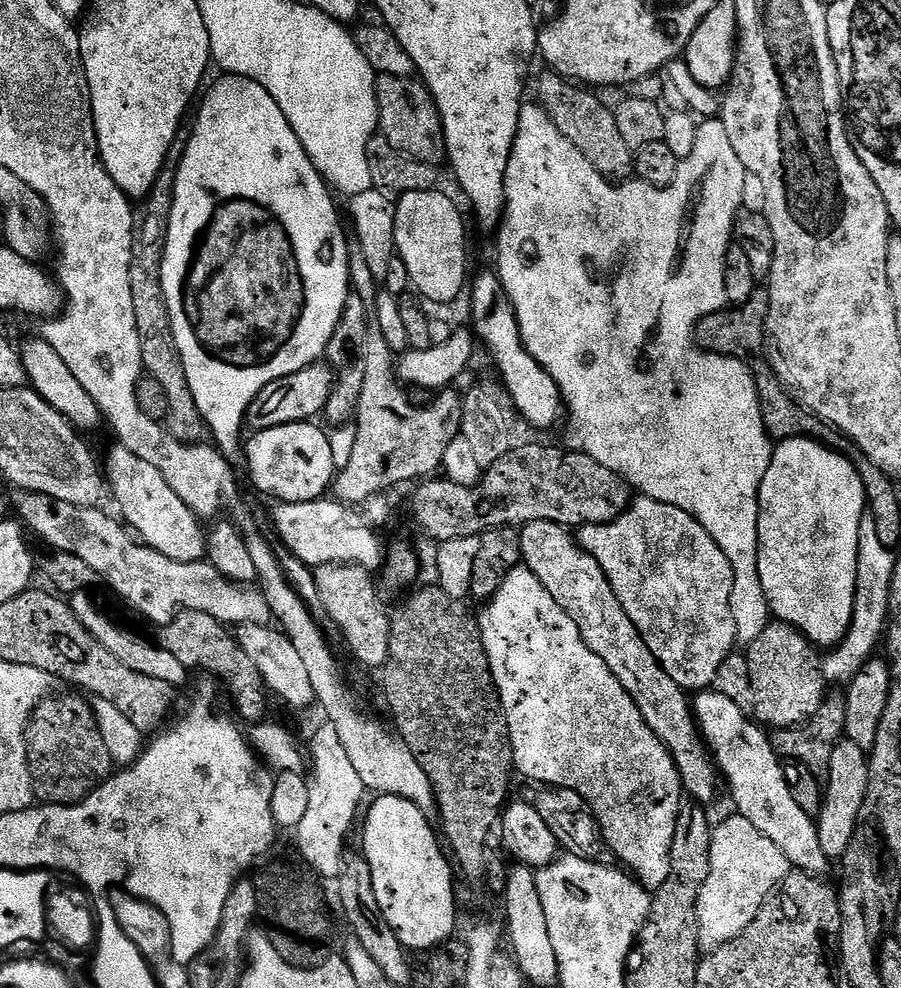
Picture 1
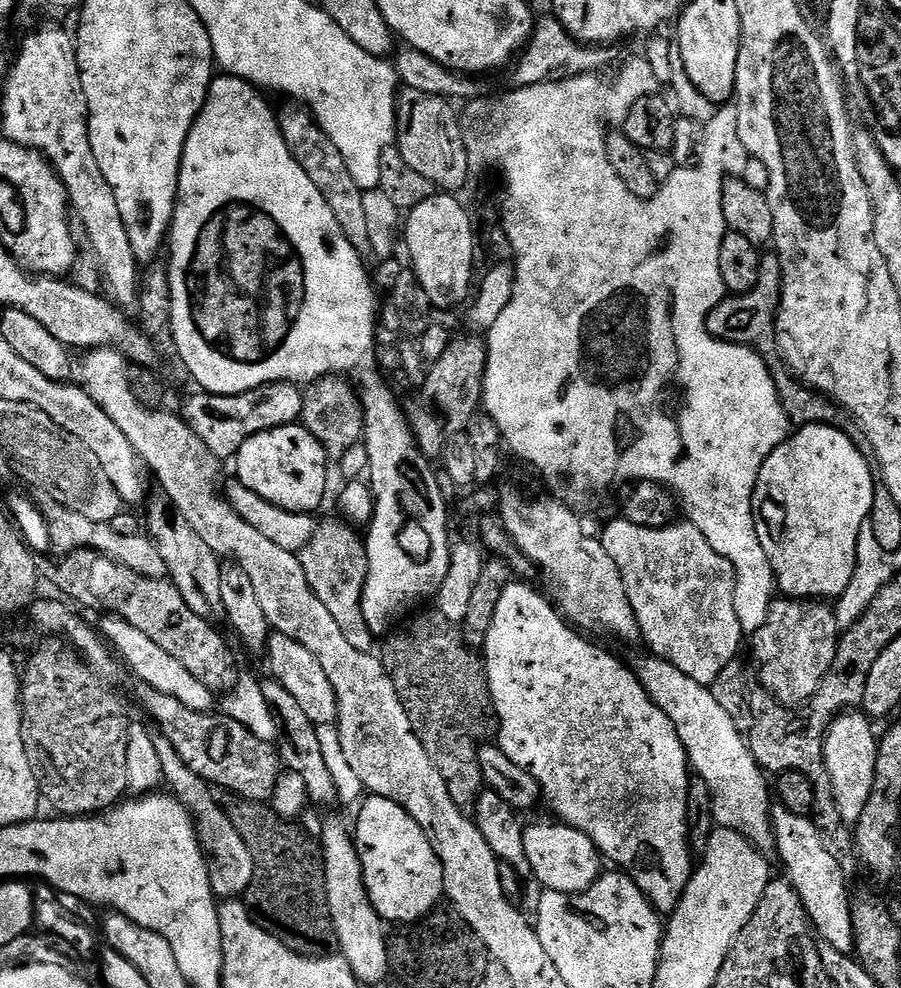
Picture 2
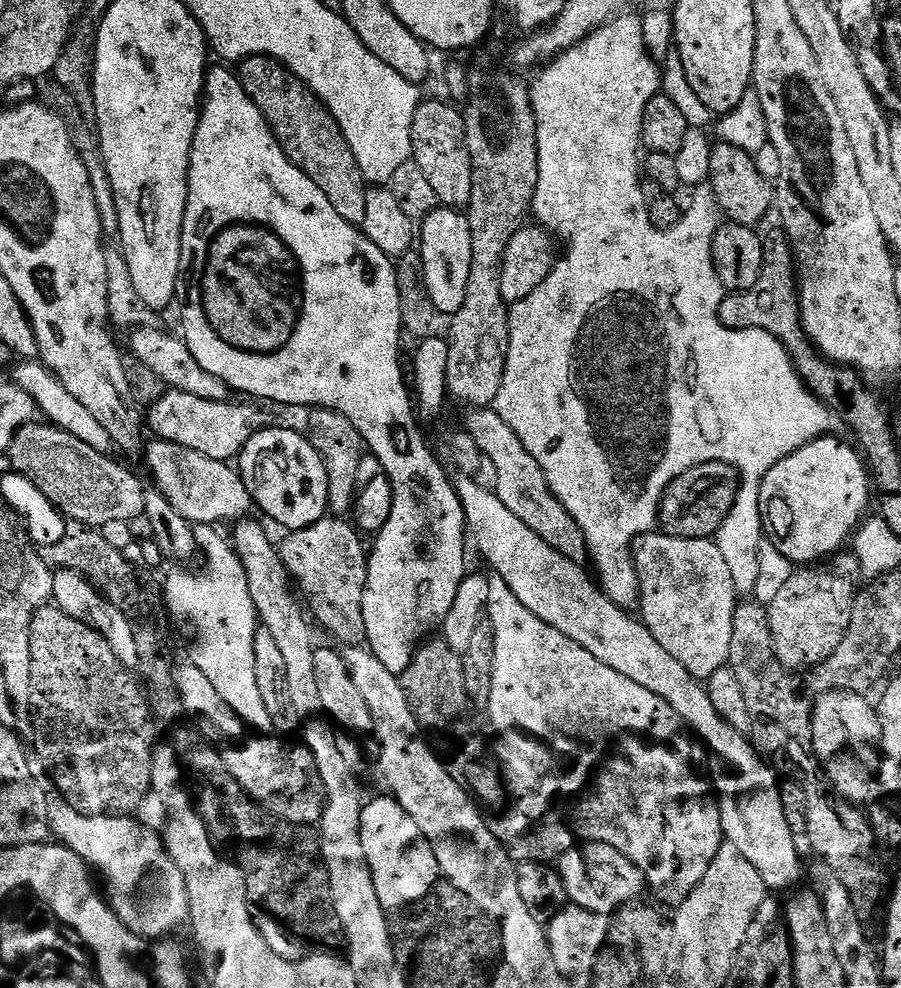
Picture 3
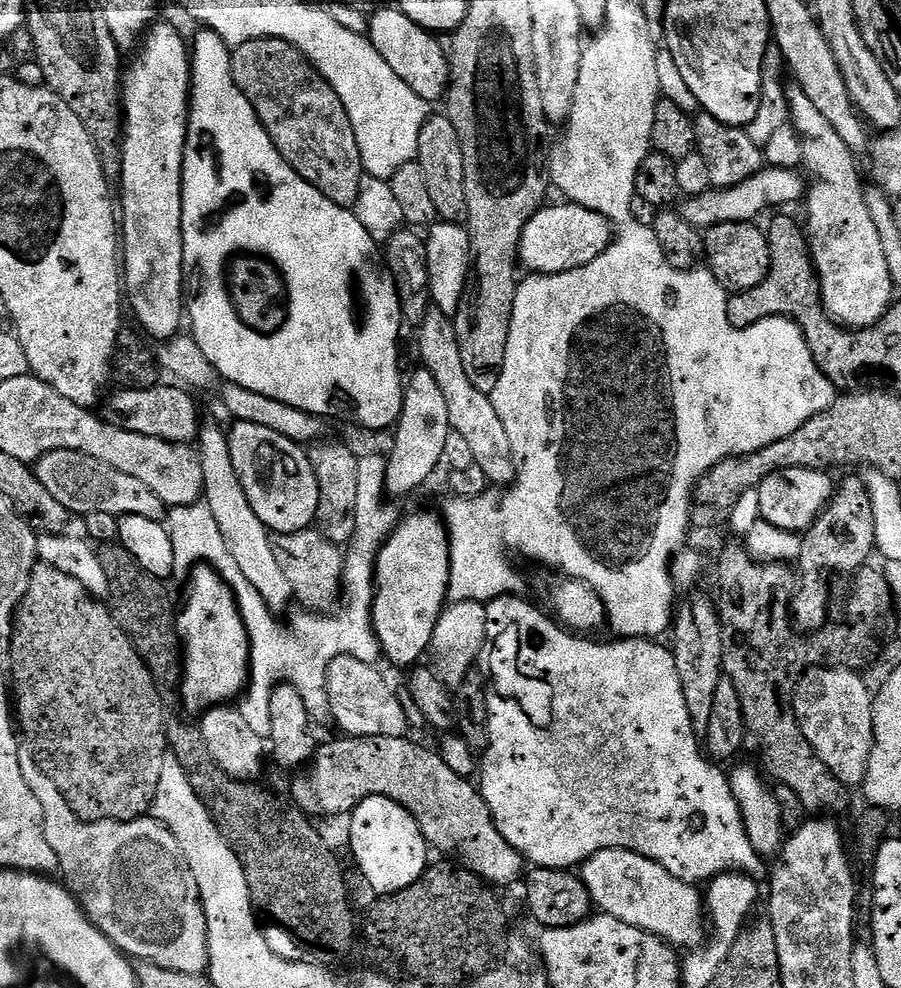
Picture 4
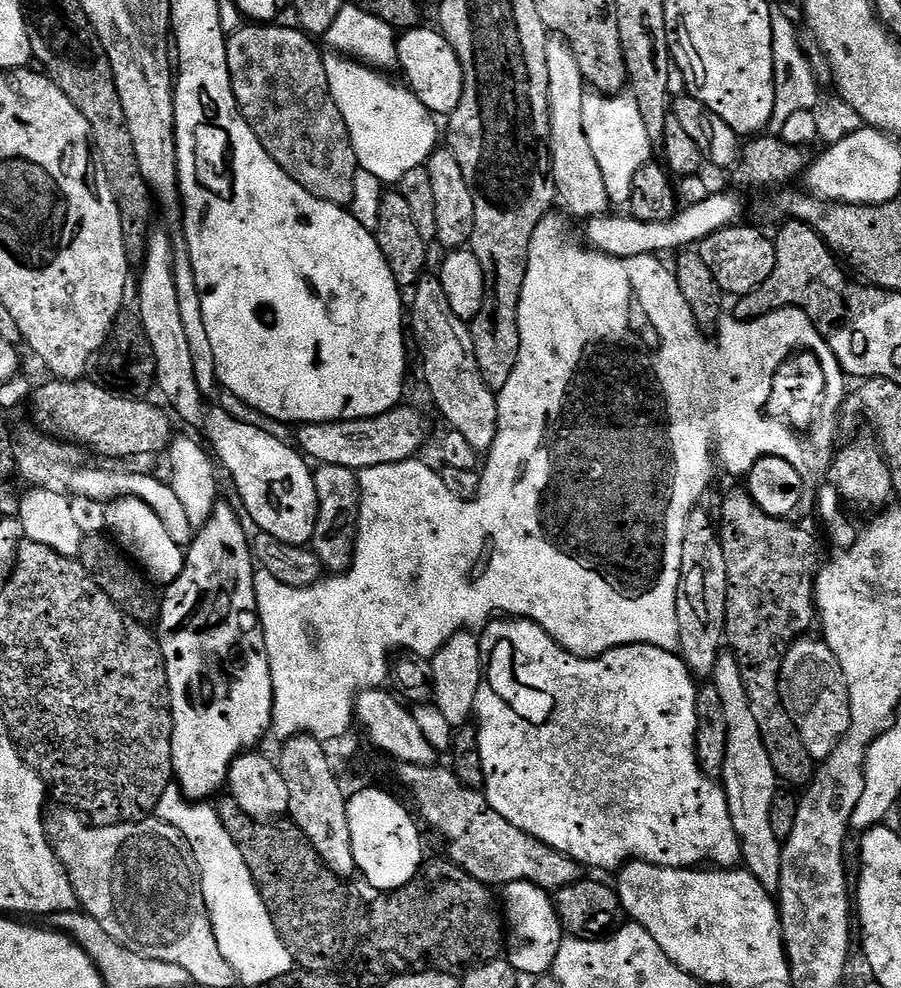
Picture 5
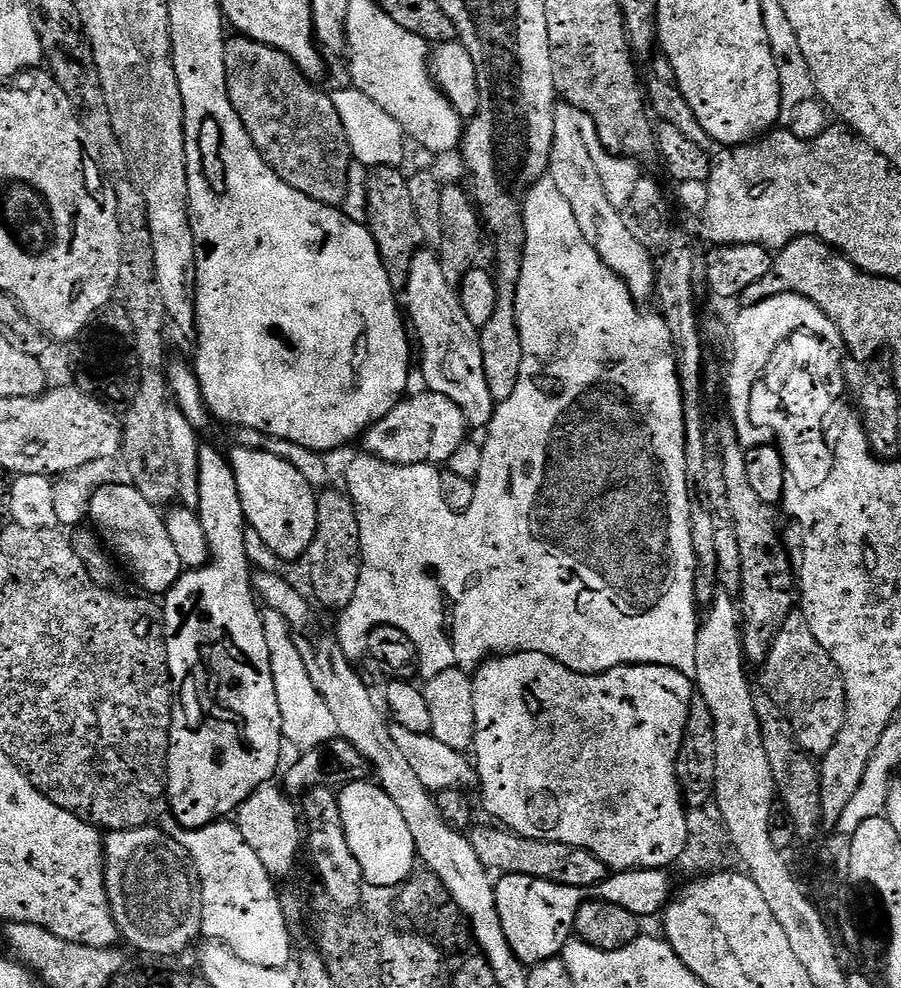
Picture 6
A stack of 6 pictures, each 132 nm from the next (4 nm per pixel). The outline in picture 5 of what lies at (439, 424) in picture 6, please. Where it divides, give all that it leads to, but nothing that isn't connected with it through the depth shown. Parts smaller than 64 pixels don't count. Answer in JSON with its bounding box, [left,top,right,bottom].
[295,406,428,470]

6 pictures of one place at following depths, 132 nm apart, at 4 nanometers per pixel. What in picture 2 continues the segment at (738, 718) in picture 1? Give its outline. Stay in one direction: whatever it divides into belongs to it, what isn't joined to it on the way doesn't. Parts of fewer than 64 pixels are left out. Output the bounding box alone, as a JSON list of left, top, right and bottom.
[771,806,856,953]

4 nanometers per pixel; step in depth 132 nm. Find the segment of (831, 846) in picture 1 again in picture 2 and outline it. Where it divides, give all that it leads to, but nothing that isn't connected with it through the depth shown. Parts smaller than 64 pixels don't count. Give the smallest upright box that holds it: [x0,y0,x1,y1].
[824,710,877,826]

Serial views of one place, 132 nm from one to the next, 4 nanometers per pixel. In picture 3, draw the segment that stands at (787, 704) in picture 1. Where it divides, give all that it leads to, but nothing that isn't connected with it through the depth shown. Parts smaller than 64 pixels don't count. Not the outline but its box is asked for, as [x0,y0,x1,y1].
[767,550,861,670]

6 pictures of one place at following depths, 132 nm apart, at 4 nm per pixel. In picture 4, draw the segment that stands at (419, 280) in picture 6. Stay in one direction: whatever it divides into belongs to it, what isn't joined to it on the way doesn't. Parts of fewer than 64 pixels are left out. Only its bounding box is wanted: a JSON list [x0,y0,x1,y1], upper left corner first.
[418,310,516,485]

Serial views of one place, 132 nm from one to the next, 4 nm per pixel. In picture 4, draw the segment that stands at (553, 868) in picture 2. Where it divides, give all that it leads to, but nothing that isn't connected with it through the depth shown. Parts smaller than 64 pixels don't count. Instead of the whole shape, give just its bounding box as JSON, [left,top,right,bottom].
[578,848,706,950]

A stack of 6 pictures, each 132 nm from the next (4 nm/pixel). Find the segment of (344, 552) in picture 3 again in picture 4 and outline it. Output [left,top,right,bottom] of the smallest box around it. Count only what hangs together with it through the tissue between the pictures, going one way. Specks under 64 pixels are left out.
[272,527,344,614]

